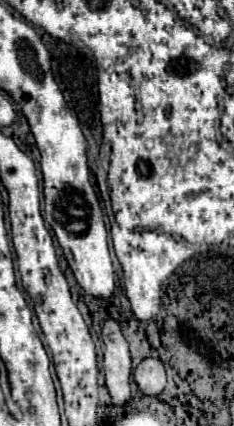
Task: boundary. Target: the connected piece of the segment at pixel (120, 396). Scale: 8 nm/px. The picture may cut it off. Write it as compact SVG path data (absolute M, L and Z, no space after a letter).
M108 317L102 325L100 339L104 341L104 375L106 387L112 395L114 405L124 405L130 399L130 375L132 375L132 361L128 343L122 337L118 323Z

